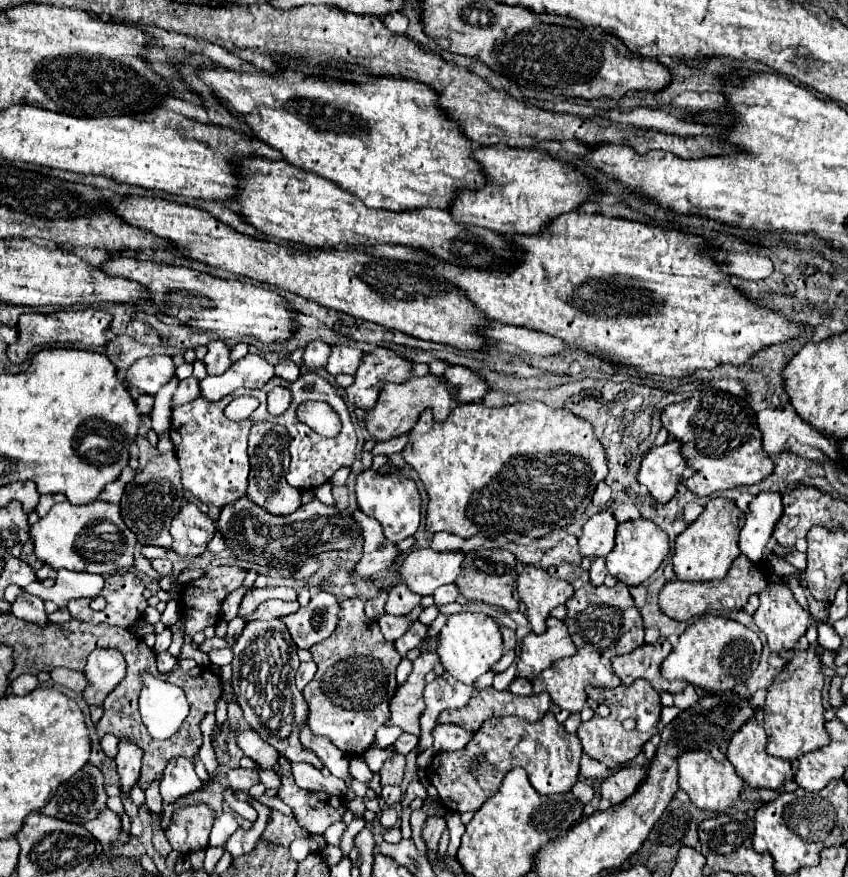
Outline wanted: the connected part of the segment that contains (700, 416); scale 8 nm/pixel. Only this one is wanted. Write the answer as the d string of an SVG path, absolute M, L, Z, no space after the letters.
M699 392L689 400L671 404L661 412L661 422L675 440L681 442L681 454L695 470L683 484L697 496L709 496L719 490L751 486L773 472L773 460L761 448L761 434L753 408L745 398L729 392Z

